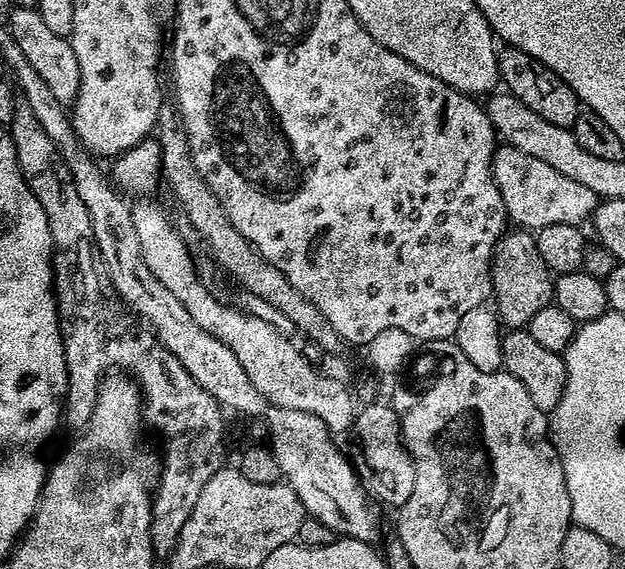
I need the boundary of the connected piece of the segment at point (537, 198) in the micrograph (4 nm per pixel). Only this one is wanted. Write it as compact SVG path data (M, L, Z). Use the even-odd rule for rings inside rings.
M501 145L493 154L492 179L498 192L502 192L502 204L506 204L509 219L517 227L532 232L546 228L546 224L580 226L591 219L598 205L596 194L590 188L569 180L562 172L550 168L550 164L526 156L526 152L518 152L513 146Z

